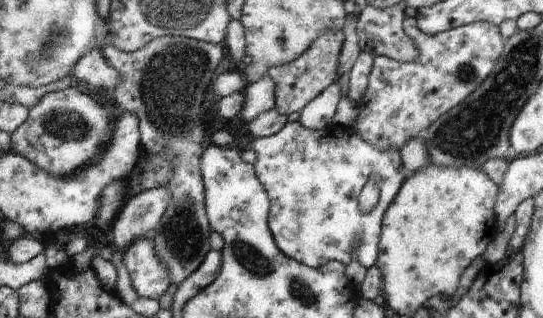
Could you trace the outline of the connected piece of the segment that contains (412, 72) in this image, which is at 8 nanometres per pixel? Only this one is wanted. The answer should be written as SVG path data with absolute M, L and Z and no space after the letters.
M405 17L402 22L403 30L410 36L418 48L417 60L399 62L385 56L374 56L368 86L365 94L356 102L359 116L356 126L350 131L367 140L377 150L401 150L411 138L419 137L422 130L429 128L437 118L453 106L463 102L473 90L481 86L481 82L491 74L497 58L503 54L504 36L499 27L485 21L477 21L462 27L430 35L419 30L415 17Z

